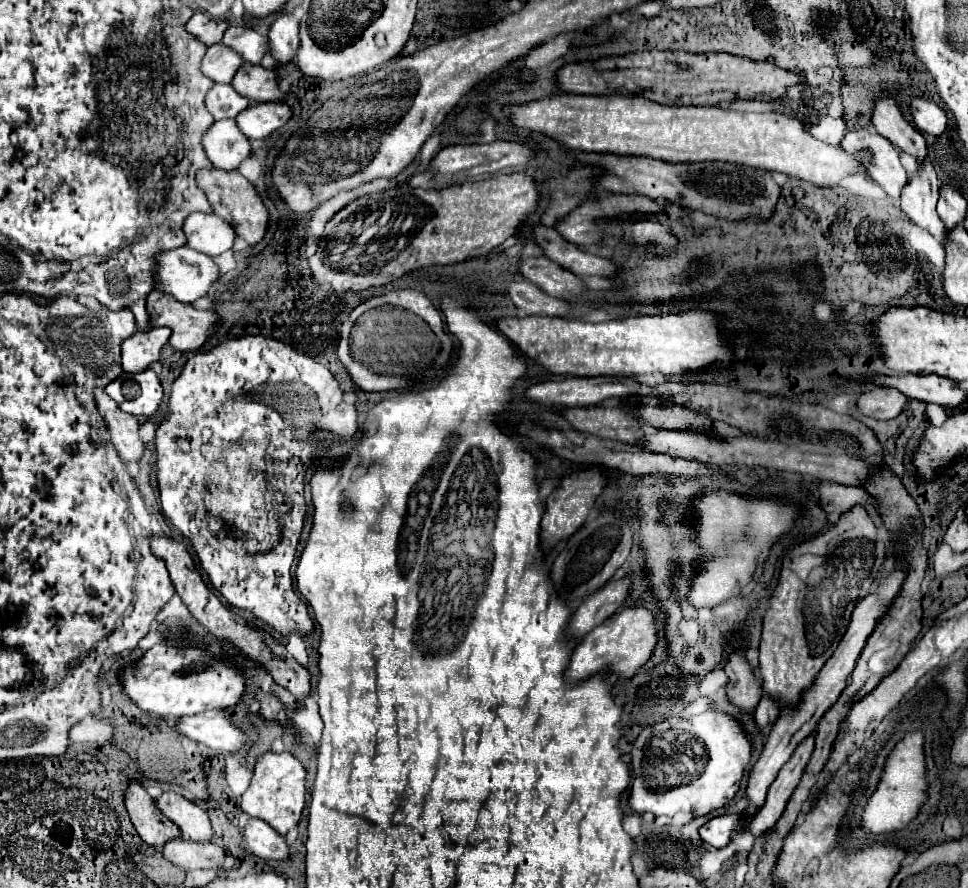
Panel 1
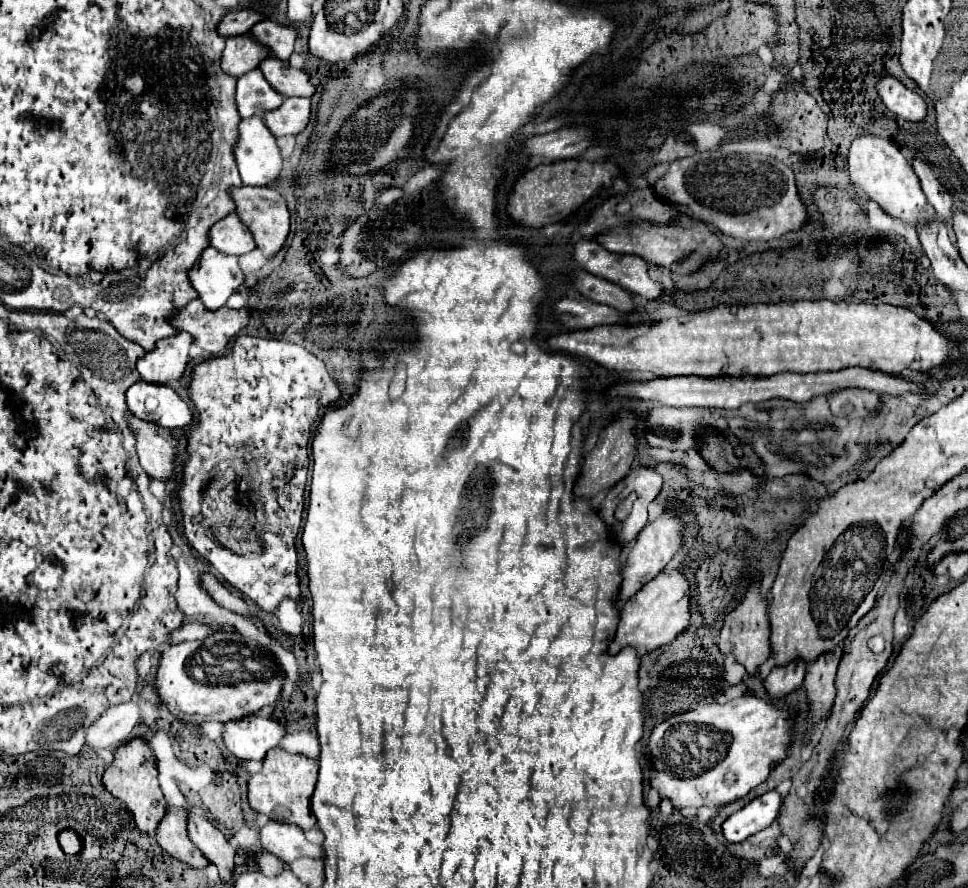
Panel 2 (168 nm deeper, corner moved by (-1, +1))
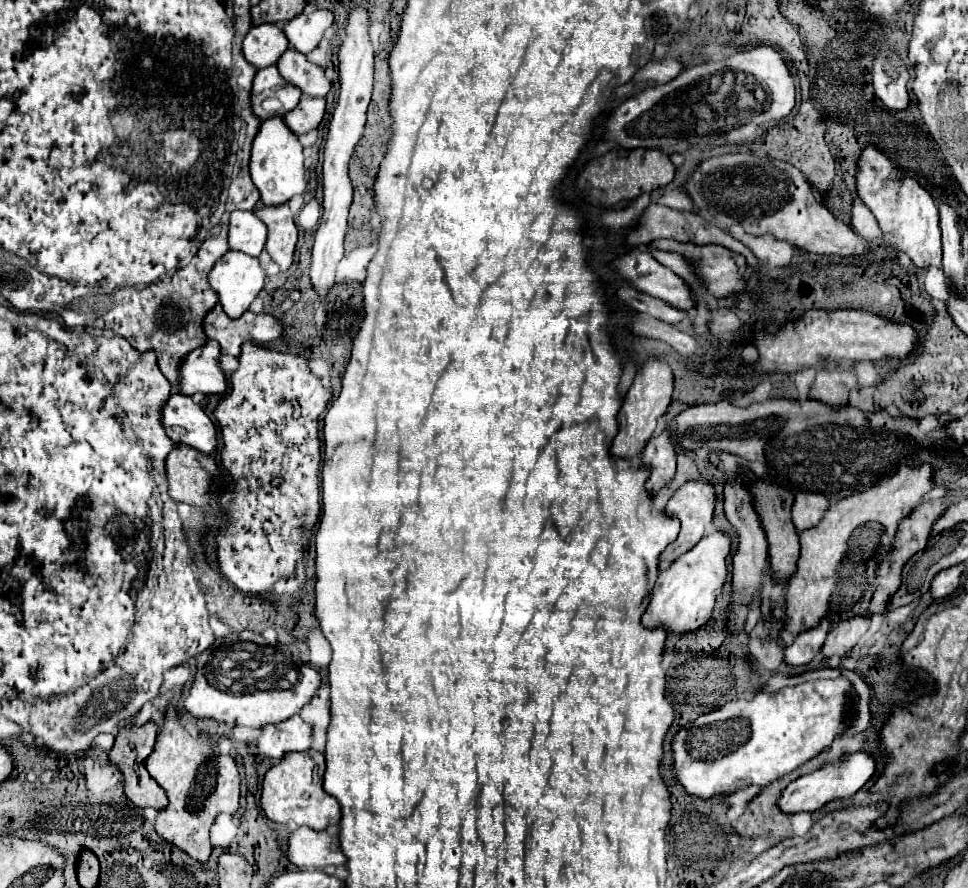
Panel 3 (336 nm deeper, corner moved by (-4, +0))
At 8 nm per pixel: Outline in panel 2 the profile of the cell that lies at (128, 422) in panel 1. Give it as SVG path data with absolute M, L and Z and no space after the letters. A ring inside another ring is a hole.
M128 414L128 426L132 426L132 434L136 434L136 454L144 472L166 480L174 470L172 462L178 446L178 442L170 436L170 430L144 422L132 414Z

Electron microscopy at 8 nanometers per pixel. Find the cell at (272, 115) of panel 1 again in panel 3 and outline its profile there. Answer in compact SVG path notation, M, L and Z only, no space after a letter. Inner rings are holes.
M303 95L299 105L285 115L287 127L295 135L303 135L311 129L317 129L325 115L325 99L315 99L309 95Z

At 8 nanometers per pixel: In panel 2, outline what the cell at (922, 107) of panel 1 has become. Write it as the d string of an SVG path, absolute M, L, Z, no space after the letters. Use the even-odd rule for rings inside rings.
M882 78L878 82L878 94L882 102L892 110L896 116L910 120L910 122L920 122L928 114L928 104L924 98L906 86L902 86L896 78Z

